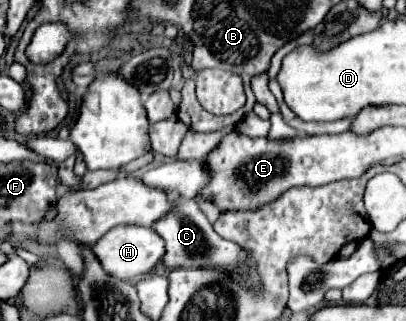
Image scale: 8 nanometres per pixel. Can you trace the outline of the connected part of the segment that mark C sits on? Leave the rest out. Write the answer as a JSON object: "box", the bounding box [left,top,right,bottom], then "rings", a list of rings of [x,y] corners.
{"box":[153,199,245,273],"rings":[[[179,199],[177,207],[169,211],[163,219],[159,219],[153,229],[165,239],[165,257],[163,263],[173,269],[173,267],[185,267],[185,269],[223,269],[233,273],[237,267],[243,267],[243,257],[245,251],[241,251],[235,243],[229,243],[221,239],[215,231],[213,225],[207,221],[207,217],[199,211],[197,203],[193,199]]]}

